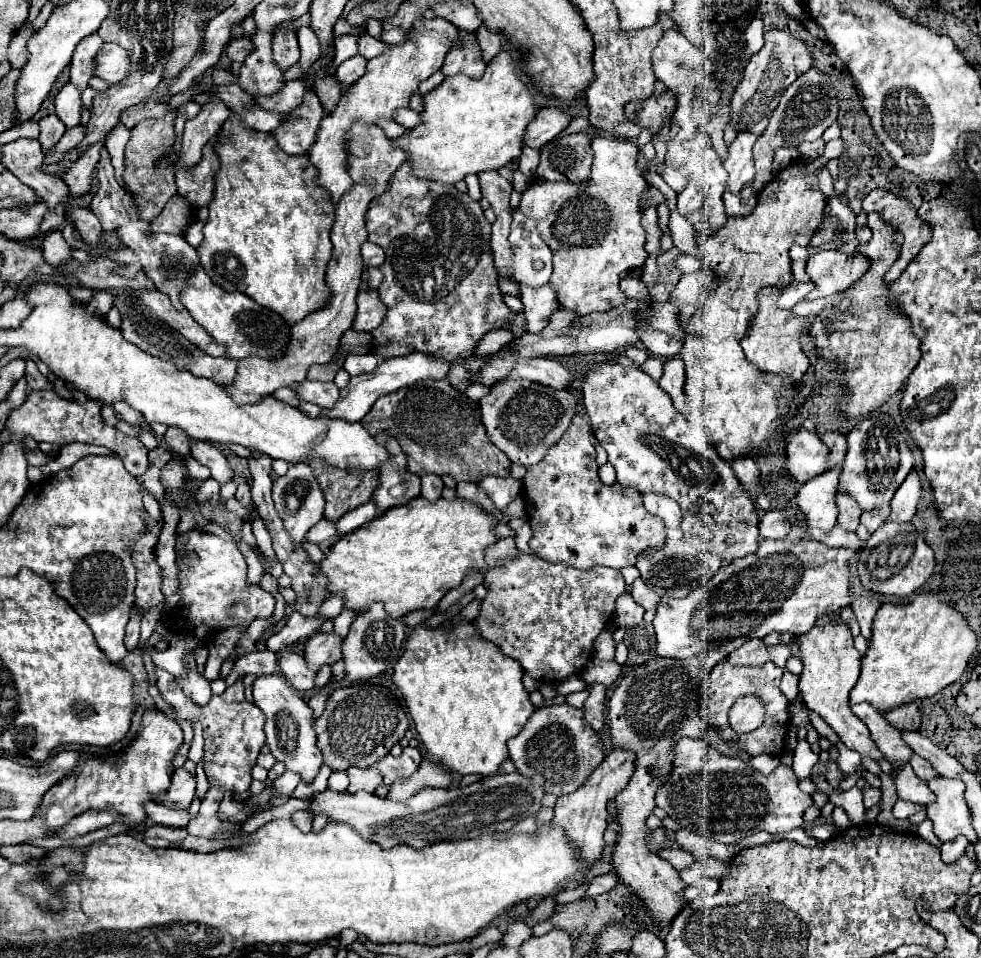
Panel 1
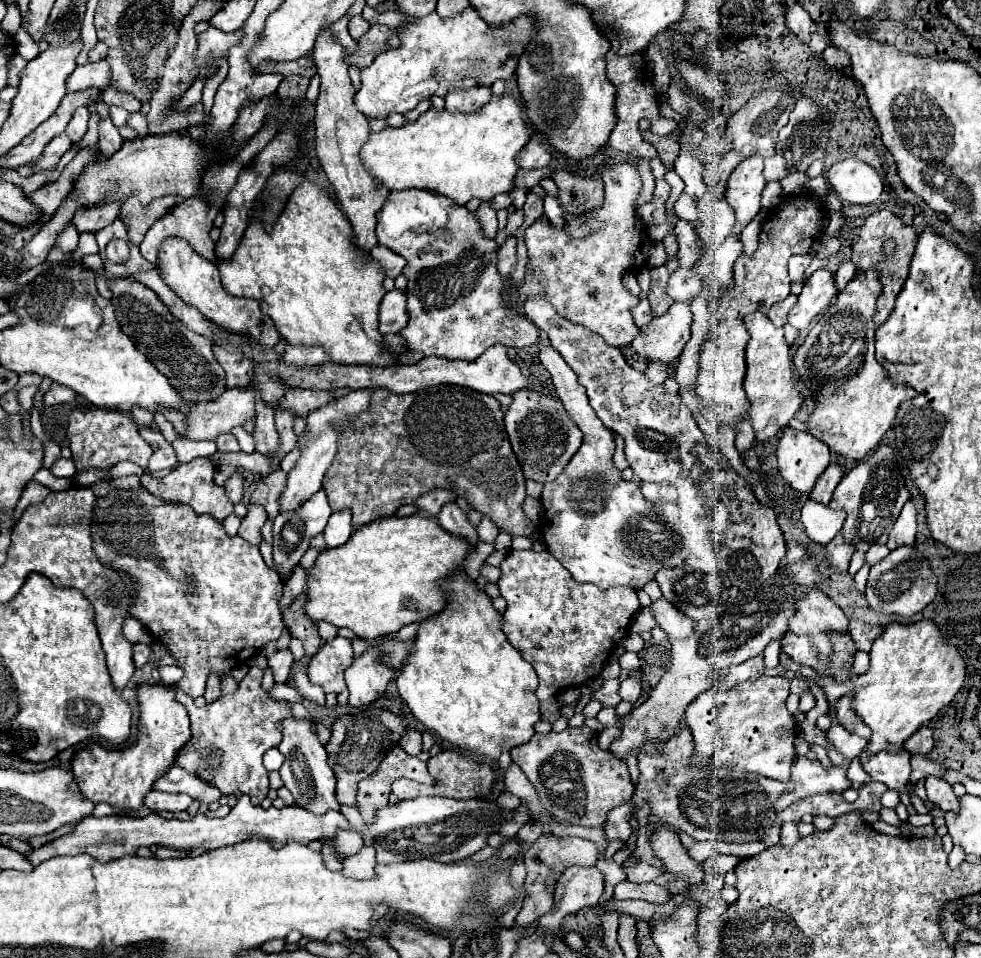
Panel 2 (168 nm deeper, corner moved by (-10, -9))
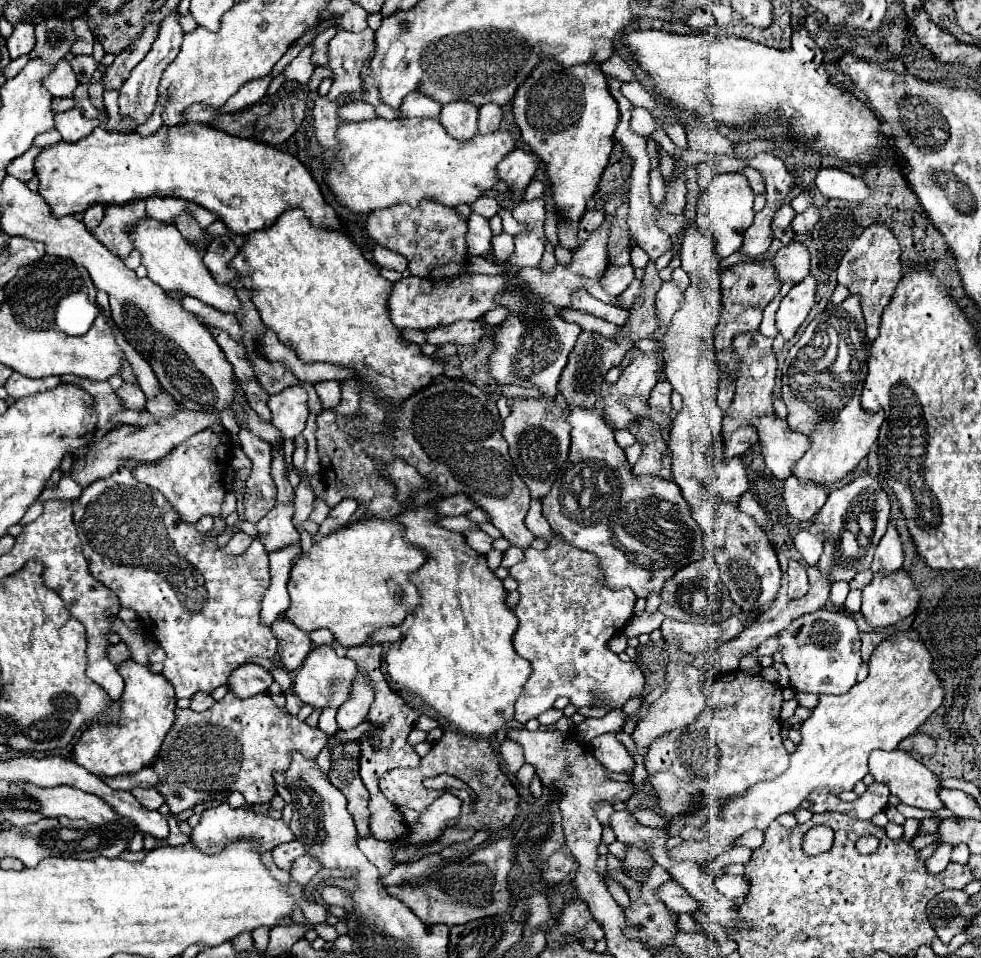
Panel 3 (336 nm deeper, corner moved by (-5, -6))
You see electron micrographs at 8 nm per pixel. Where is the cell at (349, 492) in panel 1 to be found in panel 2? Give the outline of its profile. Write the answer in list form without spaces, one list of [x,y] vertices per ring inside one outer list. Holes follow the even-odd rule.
[[[432,386],[432,388],[424,388],[424,390],[418,390],[418,392],[408,394],[392,394],[388,390],[374,390],[372,394],[372,406],[370,406],[370,412],[364,412],[364,416],[354,424],[356,428],[348,430],[346,434],[342,432],[340,434],[340,442],[338,442],[338,454],[332,462],[332,466],[328,468],[326,472],[326,478],[324,478],[324,490],[326,490],[326,496],[328,496],[328,502],[330,502],[330,508],[336,512],[336,510],[344,510],[348,508],[352,512],[352,526],[354,530],[374,522],[374,520],[380,520],[380,518],[386,518],[386,516],[392,516],[396,512],[398,506],[402,504],[412,504],[420,494],[428,492],[428,490],[434,490],[434,488],[450,488],[454,494],[458,496],[464,496],[468,500],[468,504],[476,510],[480,510],[482,514],[488,514],[496,526],[500,530],[506,530],[510,532],[512,536],[524,536],[530,537],[537,525],[526,518],[526,514],[522,512],[520,504],[522,500],[526,498],[526,488],[524,488],[524,476],[522,476],[522,468],[516,460],[516,456],[512,454],[512,446],[508,442],[508,436],[506,436],[506,430],[504,430],[504,422],[502,422],[502,408],[500,404],[488,396],[488,394],[480,394],[480,392],[474,392],[470,388],[460,388],[460,386]]]

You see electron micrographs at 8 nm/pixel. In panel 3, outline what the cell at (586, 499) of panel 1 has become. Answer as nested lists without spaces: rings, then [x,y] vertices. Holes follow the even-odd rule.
[[[571,407],[567,417],[571,425],[571,451],[563,477],[555,481],[551,493],[543,499],[543,515],[551,529],[563,535],[563,539],[579,549],[591,551],[599,557],[599,565],[605,573],[605,583],[613,589],[629,587],[637,597],[661,593],[663,583],[669,581],[683,565],[699,561],[703,557],[703,533],[691,517],[689,505],[681,495],[677,483],[653,477],[635,475],[625,451],[617,445],[611,425],[605,423],[599,411],[585,411]]]

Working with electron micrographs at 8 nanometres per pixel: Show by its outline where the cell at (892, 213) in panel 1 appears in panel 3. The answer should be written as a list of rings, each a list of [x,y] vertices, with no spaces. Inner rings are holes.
[[[873,223],[869,225],[853,243],[853,247],[845,253],[843,261],[837,269],[837,283],[845,285],[851,293],[861,295],[861,309],[865,315],[865,333],[869,341],[875,341],[881,313],[889,303],[895,287],[901,281],[901,247],[897,237],[891,233],[887,225]]]

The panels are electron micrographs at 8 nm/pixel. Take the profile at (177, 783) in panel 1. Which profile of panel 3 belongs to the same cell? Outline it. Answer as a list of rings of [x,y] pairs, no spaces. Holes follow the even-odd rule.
[[[133,789],[131,795],[145,807],[145,809],[159,809],[165,803],[165,797],[159,795],[155,789]]]

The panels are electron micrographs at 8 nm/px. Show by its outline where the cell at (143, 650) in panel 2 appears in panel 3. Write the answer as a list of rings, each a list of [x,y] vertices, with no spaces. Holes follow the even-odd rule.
[[[115,643],[115,645],[109,645],[109,651],[107,651],[107,659],[109,659],[109,661],[113,661],[115,665],[119,665],[119,663],[123,663],[123,661],[131,659],[131,657],[129,657],[129,649],[127,649],[127,645],[123,645],[123,643]]]

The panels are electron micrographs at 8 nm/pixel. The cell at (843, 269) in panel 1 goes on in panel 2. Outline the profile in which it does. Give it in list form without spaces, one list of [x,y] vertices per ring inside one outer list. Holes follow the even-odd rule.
[[[826,268],[816,270],[804,284],[802,294],[798,296],[798,304],[788,314],[788,322],[794,328],[804,330],[822,310],[826,310],[832,304],[836,294],[838,290],[836,290],[834,274]]]

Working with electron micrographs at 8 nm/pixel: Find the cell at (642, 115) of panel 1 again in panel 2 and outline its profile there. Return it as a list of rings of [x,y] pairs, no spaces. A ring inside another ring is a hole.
[[[648,128],[646,132],[642,132],[642,136],[644,136],[644,140],[648,140],[656,148],[656,152],[662,158],[662,164],[666,166],[666,170],[672,170],[674,168],[674,160],[676,160],[678,152],[680,152],[680,142],[678,142],[680,128],[676,128],[668,136],[658,136]]]

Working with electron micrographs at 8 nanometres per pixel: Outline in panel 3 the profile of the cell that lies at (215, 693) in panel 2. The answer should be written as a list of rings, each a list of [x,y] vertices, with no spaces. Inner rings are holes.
[[[195,693],[195,697],[191,697],[191,709],[193,711],[205,711],[205,709],[209,709],[211,705],[213,705],[215,701],[213,701],[213,697],[211,695],[207,695],[207,693]]]

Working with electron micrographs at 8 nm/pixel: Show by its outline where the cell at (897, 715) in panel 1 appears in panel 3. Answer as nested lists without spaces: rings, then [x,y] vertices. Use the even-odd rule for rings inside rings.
[[[915,733],[915,737],[907,737],[907,741],[899,745],[899,749],[909,751],[909,753],[919,753],[919,755],[933,755],[935,741],[925,733]]]

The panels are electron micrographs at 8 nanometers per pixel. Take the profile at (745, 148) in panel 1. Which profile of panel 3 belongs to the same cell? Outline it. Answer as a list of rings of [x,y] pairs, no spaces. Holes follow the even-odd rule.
[[[723,173],[717,175],[707,191],[701,193],[697,201],[697,227],[703,235],[711,235],[715,241],[715,253],[719,259],[729,257],[735,253],[741,243],[743,243],[743,233],[745,229],[753,223],[753,199],[755,195],[751,193],[751,187],[747,179],[739,173]]]

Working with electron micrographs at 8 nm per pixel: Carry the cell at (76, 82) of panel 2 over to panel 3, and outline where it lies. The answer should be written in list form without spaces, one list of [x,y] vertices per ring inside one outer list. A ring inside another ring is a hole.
[[[59,61],[55,69],[43,79],[43,87],[53,95],[53,97],[71,97],[75,87],[79,85],[69,61]]]

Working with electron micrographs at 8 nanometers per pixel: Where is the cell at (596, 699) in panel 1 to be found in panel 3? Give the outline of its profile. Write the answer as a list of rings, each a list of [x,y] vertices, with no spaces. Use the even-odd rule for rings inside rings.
[[[607,733],[607,735],[595,737],[595,739],[591,741],[591,753],[593,753],[593,757],[595,757],[601,765],[605,765],[607,771],[631,775],[633,769],[635,769],[633,757],[627,753],[627,749],[625,749],[623,743],[615,737],[615,733]]]

